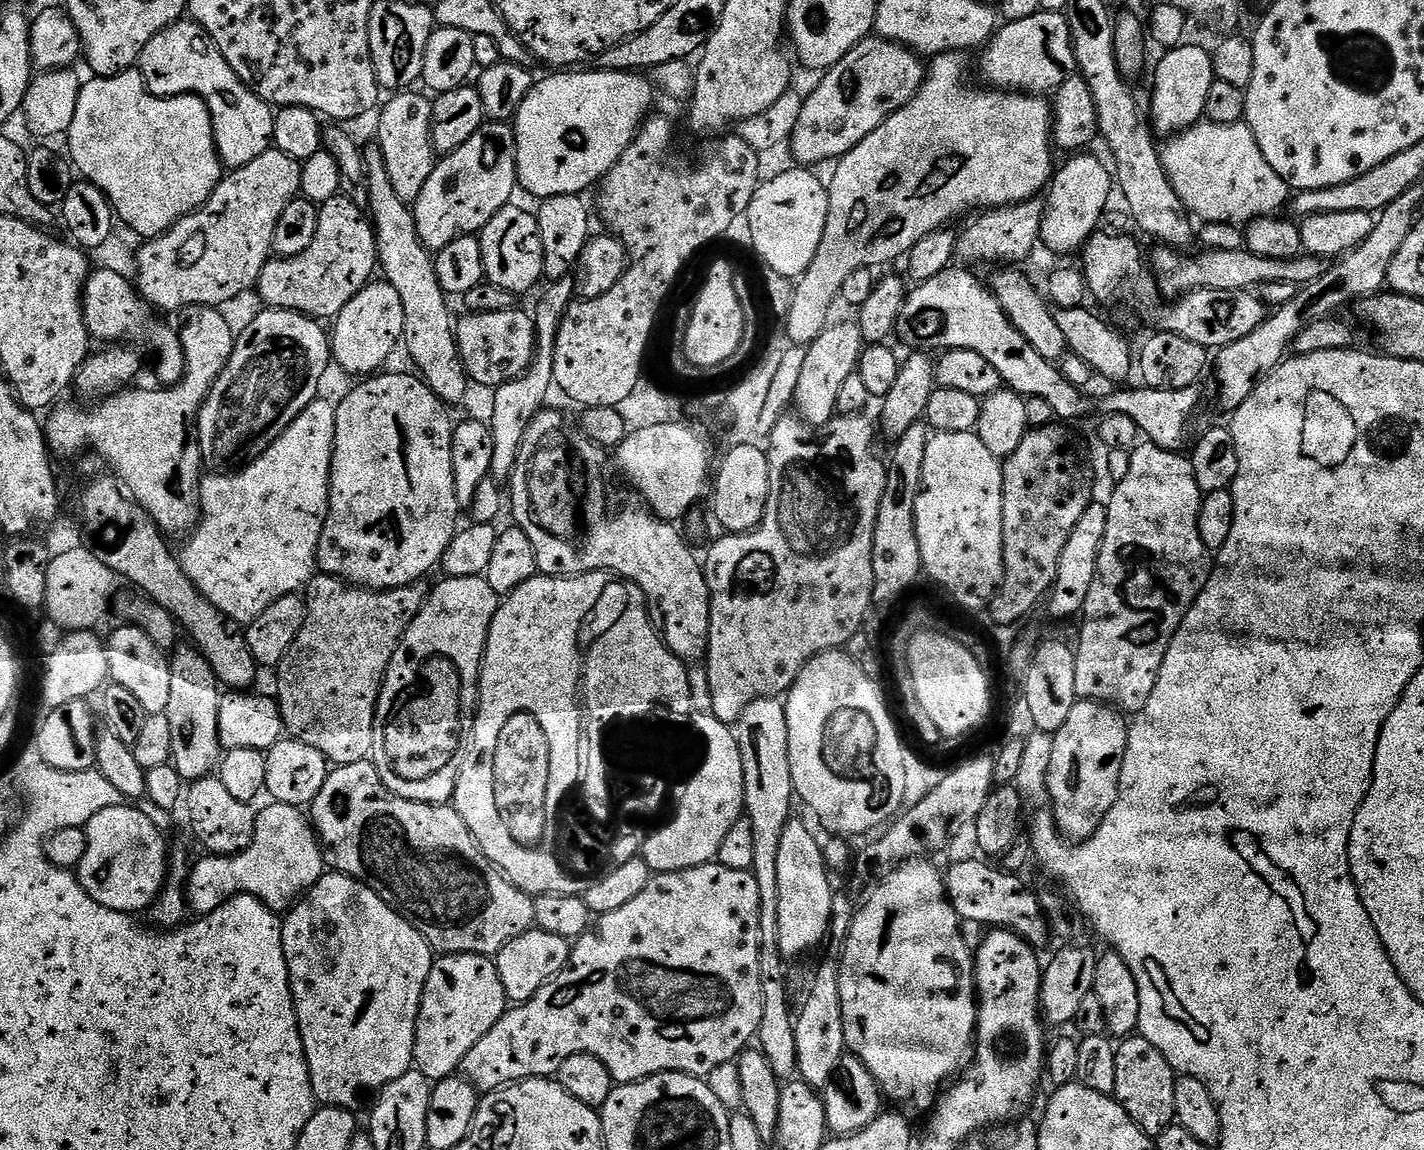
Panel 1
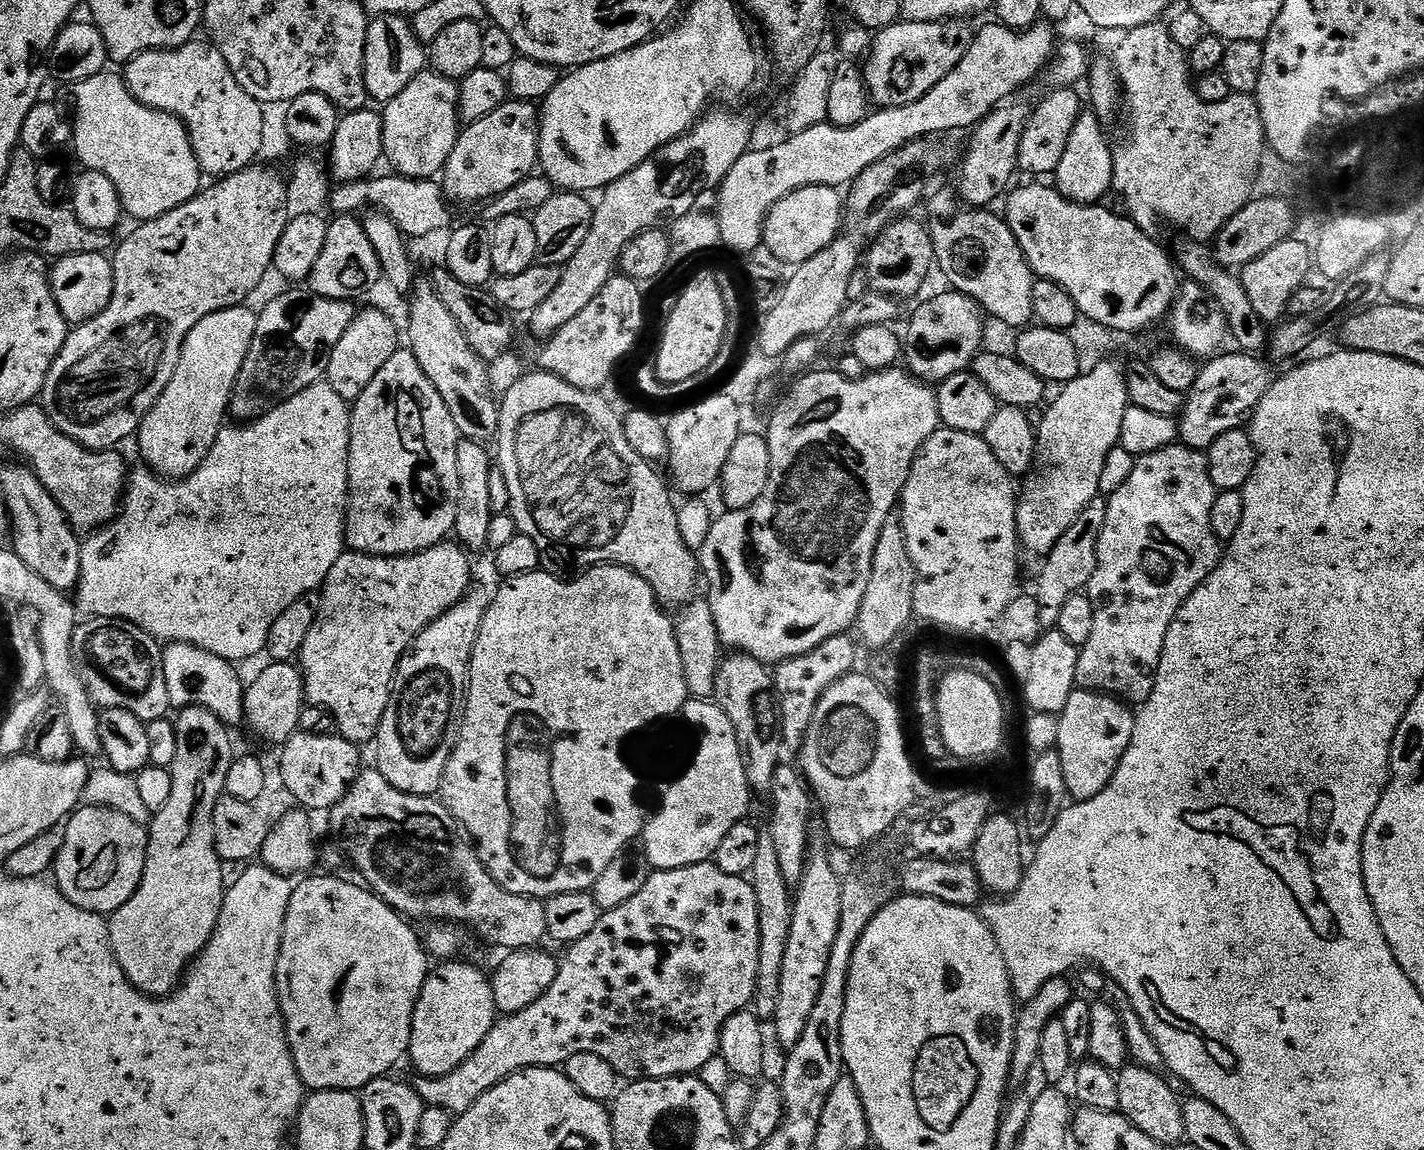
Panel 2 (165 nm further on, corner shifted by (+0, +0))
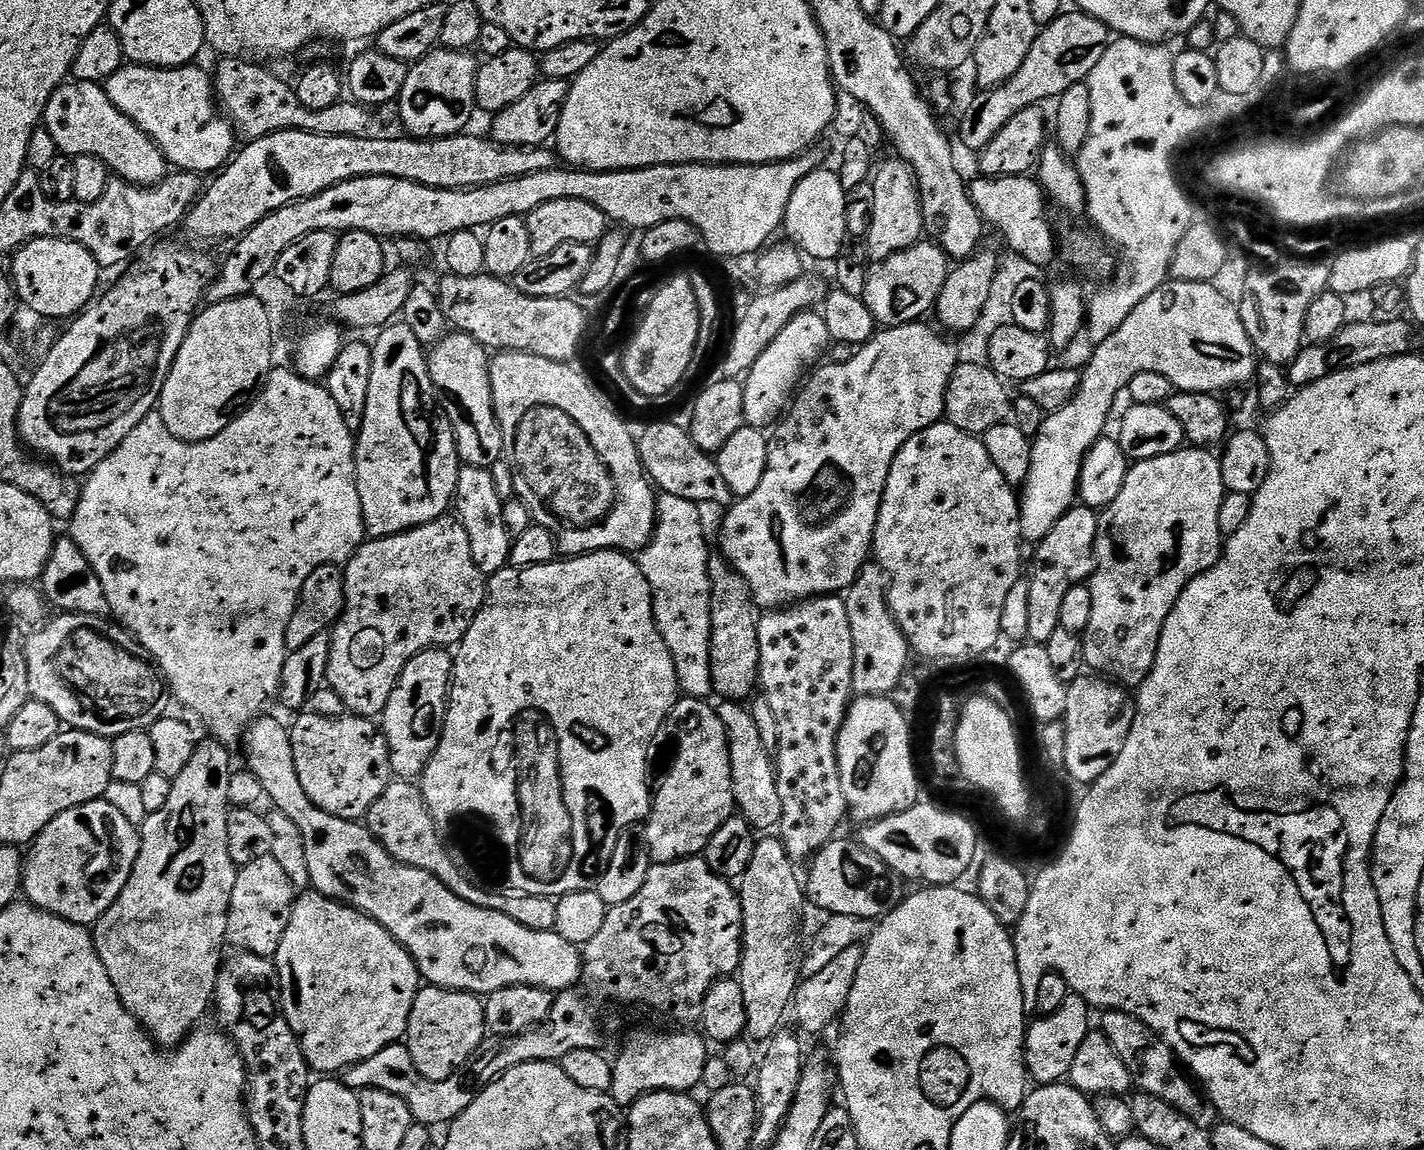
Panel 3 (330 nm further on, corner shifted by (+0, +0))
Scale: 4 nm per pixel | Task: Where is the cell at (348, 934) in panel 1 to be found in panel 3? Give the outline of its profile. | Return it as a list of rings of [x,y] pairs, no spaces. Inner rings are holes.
[[[315,890],[297,895],[290,926],[282,934],[282,946],[274,957],[280,979],[280,1005],[290,1030],[302,1046],[309,1069],[316,1074],[340,1074],[366,1058],[374,1058],[386,1046],[407,1037],[410,1010],[422,987],[422,977],[412,955],[374,918],[340,904]]]

